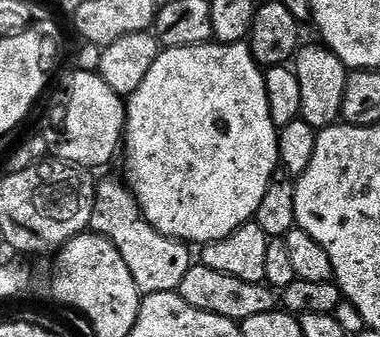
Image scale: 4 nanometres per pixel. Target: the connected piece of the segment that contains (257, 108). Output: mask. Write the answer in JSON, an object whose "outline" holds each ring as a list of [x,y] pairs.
{"outline":[[[202,43],[192,47],[168,47],[160,50],[157,61],[153,61],[153,69],[149,69],[145,81],[141,81],[133,94],[126,100],[127,130],[121,144],[121,160],[125,182],[135,194],[135,203],[141,213],[165,237],[179,239],[188,245],[202,245],[221,241],[221,237],[229,237],[233,229],[252,222],[257,213],[257,205],[265,198],[265,189],[269,189],[271,179],[279,167],[279,128],[273,117],[269,117],[269,97],[265,93],[263,80],[264,68],[251,56],[250,46],[242,43]]]}

